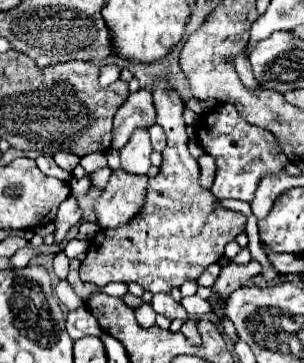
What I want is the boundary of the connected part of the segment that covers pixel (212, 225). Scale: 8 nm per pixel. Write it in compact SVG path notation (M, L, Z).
M162 78L152 84L156 124L166 132L166 148L156 178L148 182L142 210L116 230L100 230L90 242L80 278L96 286L110 282L136 282L144 290L170 294L186 280L196 280L210 264L224 256L224 246L244 232L246 216L220 206L218 198L200 186L196 158L188 152L186 124L182 118L184 102Z

